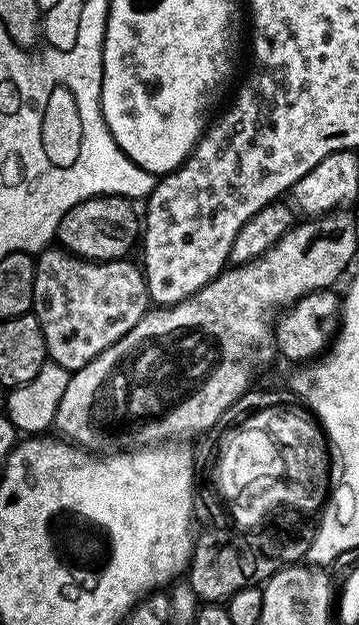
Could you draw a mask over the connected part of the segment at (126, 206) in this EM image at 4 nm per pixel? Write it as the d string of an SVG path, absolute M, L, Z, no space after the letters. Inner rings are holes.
M124 195L90 197L64 214L56 230L55 242L81 259L94 259L97 263L123 259L135 243L137 246L142 235L142 219L136 207L137 204Z

